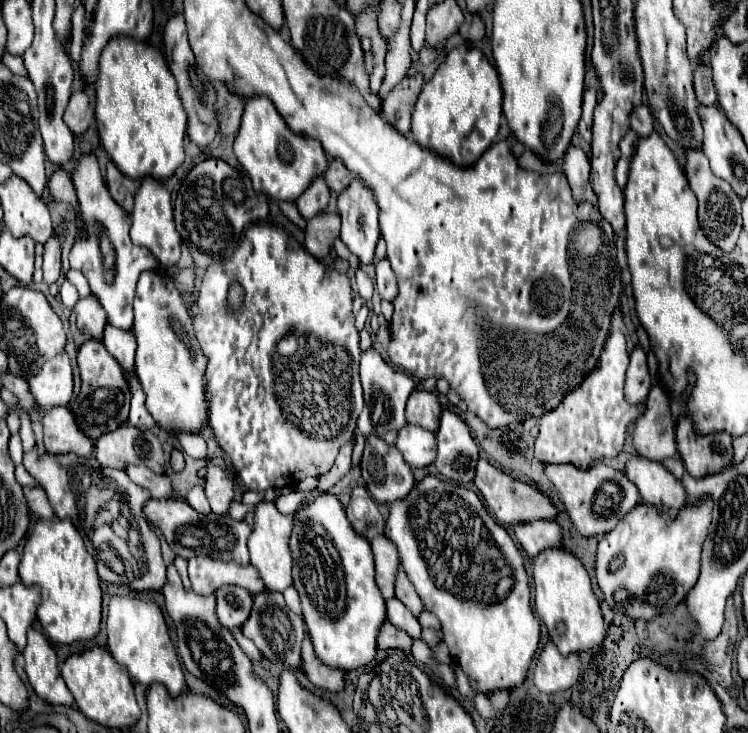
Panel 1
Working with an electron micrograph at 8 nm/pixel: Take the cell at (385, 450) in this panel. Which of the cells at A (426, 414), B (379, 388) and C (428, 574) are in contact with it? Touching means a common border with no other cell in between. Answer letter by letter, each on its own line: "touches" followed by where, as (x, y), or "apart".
A: apart
B: touches (373, 433)
C: touches (405, 495)

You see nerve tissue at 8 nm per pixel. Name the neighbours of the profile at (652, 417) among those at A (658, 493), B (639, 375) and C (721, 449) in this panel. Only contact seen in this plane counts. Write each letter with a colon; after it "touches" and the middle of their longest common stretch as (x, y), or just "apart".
A: touches (648, 458)
B: touches (648, 394)
C: touches (675, 439)

